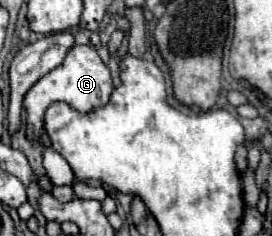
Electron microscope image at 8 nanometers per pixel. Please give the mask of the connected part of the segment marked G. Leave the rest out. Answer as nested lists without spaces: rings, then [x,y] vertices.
[[[74,46],[64,64],[58,66],[54,72],[48,72],[38,84],[34,84],[26,96],[24,96],[24,110],[26,110],[26,136],[28,140],[36,142],[44,130],[44,112],[48,110],[50,104],[54,102],[66,102],[70,108],[74,108],[80,114],[86,114],[94,108],[104,106],[110,100],[114,86],[112,86],[112,76],[102,58],[98,56],[94,46]]]

